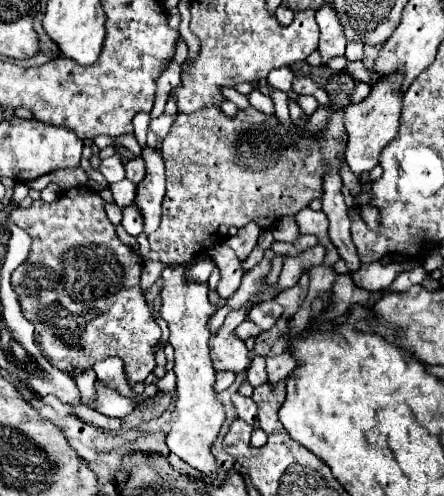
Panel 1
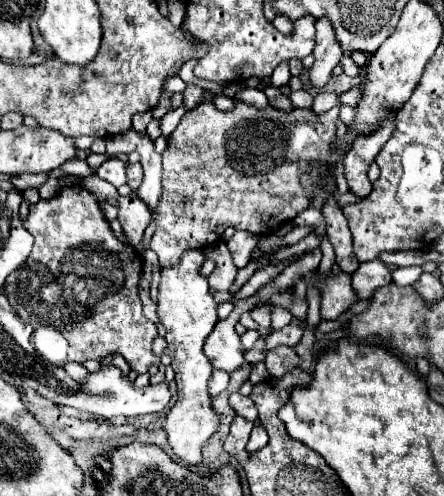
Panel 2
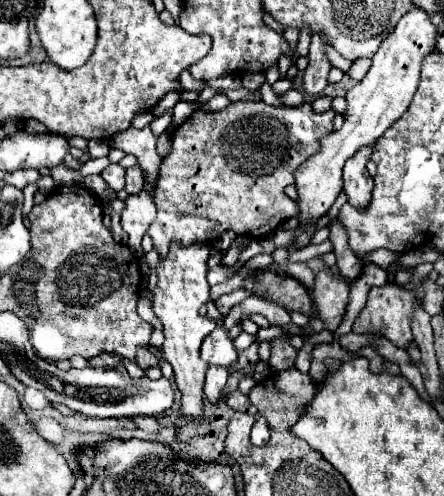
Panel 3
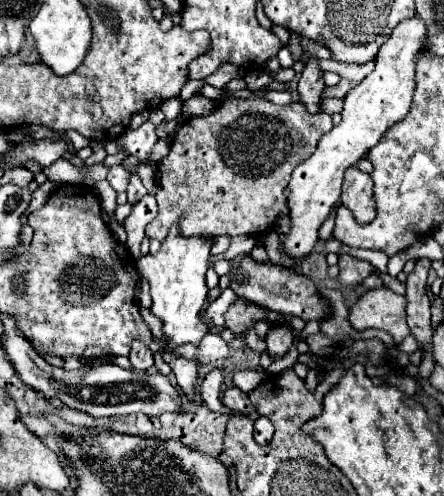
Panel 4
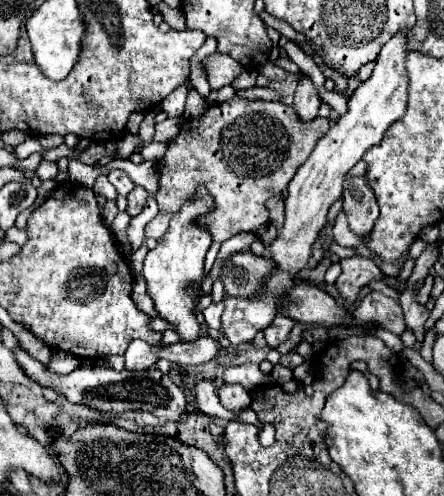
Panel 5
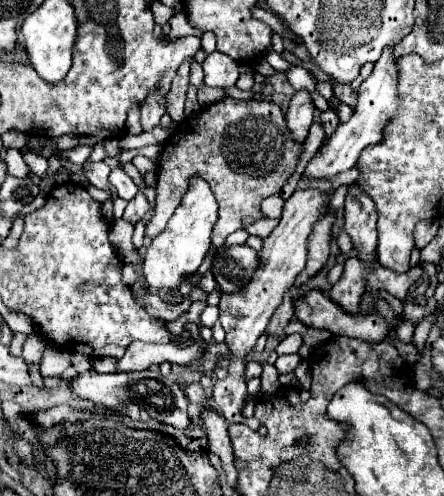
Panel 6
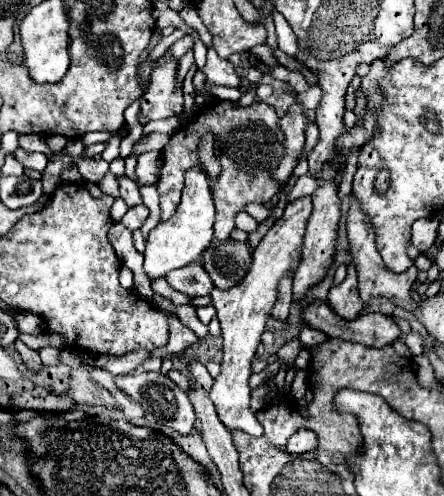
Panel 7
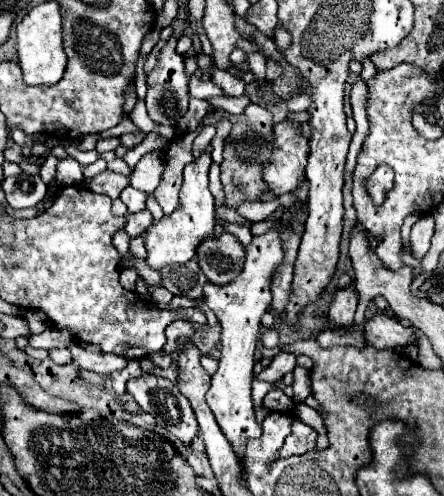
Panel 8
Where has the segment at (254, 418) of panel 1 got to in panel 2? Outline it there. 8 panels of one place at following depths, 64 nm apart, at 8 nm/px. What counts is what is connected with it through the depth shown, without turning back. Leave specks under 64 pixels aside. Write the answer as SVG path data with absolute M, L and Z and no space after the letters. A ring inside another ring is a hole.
M234 392L230 394L230 406L236 410L238 416L250 420L250 422L256 422L258 420L258 412L256 412L256 406L252 404L252 400L248 396L242 396L240 392Z

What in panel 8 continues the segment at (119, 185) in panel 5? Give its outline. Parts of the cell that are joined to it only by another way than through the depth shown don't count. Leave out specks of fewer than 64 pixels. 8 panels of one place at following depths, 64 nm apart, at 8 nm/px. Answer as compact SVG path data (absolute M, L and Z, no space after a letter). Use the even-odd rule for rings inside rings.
M130 184L122 190L120 200L128 206L128 212L138 212L138 210L146 208L146 204L144 204L146 202L146 194L140 192L140 190L136 190L136 188L132 188Z

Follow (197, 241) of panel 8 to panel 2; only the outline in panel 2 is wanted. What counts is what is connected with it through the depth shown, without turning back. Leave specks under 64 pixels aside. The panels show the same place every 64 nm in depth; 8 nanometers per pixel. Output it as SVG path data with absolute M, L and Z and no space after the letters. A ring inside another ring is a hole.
M202 250L186 252L180 264L172 268L162 268L162 280L158 288L158 318L166 326L166 342L170 348L172 368L176 372L178 386L178 400L166 416L168 444L180 460L194 466L204 466L202 448L220 426L220 414L212 408L212 398L208 392L208 382L214 368L204 356L204 340L218 322L218 304L208 292L208 280L198 274L202 262Z

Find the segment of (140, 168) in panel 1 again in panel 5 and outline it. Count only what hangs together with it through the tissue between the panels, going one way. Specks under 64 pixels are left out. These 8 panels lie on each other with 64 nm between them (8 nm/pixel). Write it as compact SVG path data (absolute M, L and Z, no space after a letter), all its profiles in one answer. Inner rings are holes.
M134 186L134 190L128 194L128 214L130 216L136 216L140 214L140 210L144 208L144 202L148 198L148 192L142 188L142 186Z

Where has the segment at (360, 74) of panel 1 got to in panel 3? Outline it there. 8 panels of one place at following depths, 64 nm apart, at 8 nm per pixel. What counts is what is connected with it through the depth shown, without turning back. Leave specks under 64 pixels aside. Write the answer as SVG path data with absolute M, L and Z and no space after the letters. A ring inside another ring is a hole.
M331 45L325 48L326 56L334 67L339 68L344 73L348 73L352 62L342 57Z

